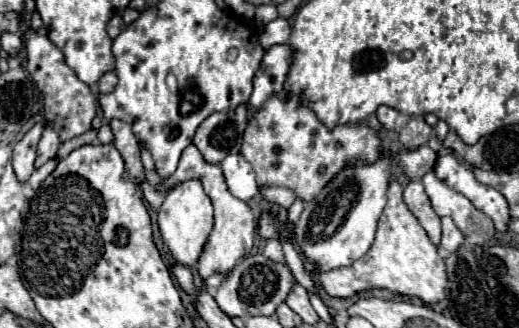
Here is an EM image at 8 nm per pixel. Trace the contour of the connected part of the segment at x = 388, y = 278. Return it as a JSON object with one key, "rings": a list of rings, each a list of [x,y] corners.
{"rings":[[[391,181],[389,185],[389,201],[387,207],[379,219],[377,235],[371,245],[371,249],[353,265],[331,269],[331,271],[319,271],[319,283],[321,287],[331,295],[339,299],[353,297],[355,293],[369,291],[369,289],[387,289],[399,295],[407,297],[419,297],[423,303],[437,303],[447,296],[447,275],[445,261],[437,253],[437,247],[427,237],[425,229],[419,225],[415,215],[407,209],[403,203],[403,185],[399,181]]]}

